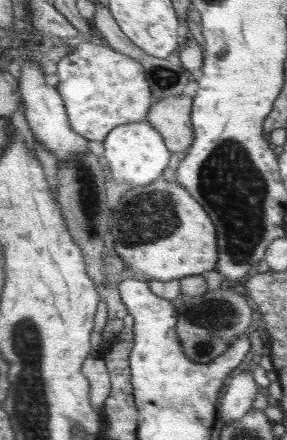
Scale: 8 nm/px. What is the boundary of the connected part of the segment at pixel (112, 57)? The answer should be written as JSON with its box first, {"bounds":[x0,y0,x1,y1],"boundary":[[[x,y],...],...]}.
{"bounds":[56,43,154,142],"boundary":[[[80,43],[57,62],[56,74],[60,78],[56,90],[63,100],[68,122],[88,142],[104,142],[113,128],[144,121],[154,102],[142,64],[105,43]]]}

